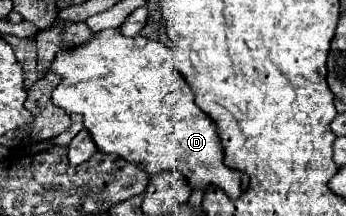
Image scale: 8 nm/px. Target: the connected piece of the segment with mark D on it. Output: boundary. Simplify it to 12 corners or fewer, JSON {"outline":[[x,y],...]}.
{"outline":[[168,45],[62,47],[52,103],[102,153],[238,197]]}

